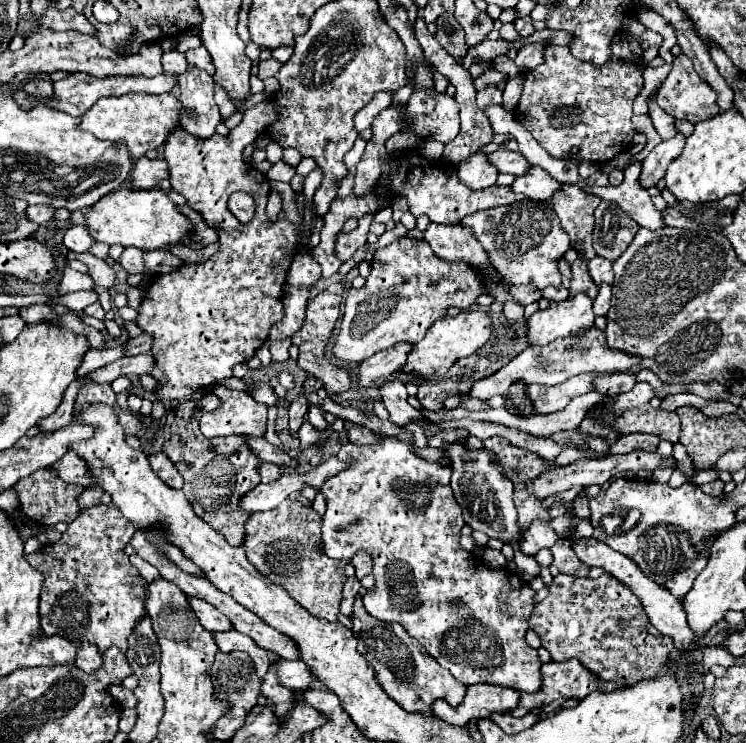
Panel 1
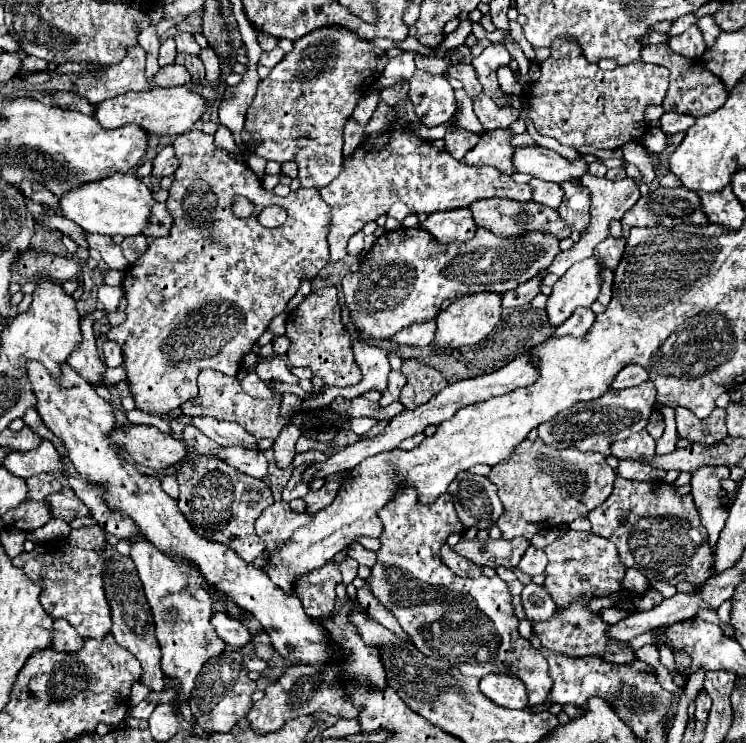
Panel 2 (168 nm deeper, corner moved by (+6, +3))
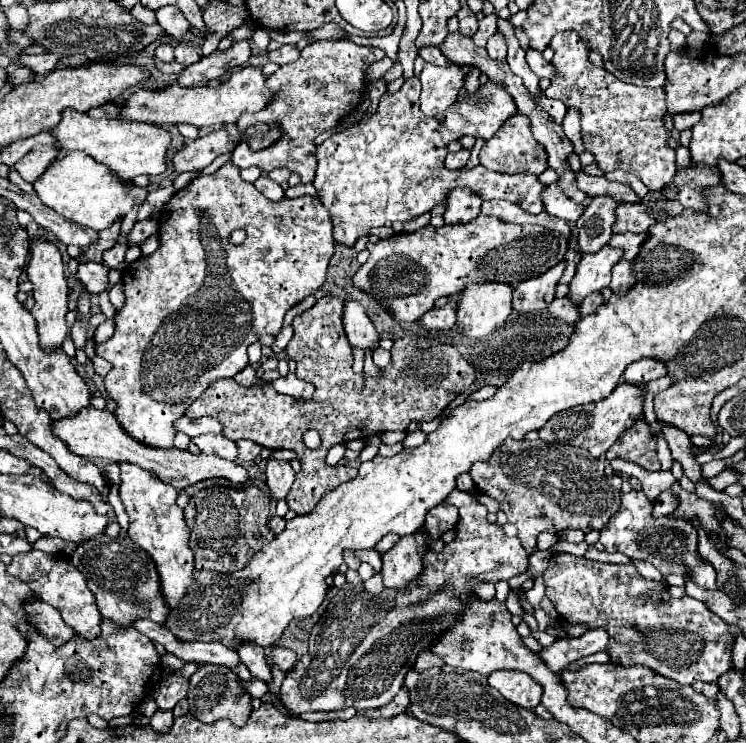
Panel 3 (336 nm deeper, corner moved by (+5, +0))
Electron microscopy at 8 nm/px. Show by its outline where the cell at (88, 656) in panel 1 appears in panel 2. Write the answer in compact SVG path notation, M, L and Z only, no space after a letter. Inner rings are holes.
M56 620L52 648L56 652L78 652L84 648L84 638L78 636L78 632L66 620Z

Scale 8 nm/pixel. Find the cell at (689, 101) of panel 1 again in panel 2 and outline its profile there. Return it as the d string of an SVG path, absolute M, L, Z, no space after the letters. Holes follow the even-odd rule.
M654 44L654 46L644 46L640 52L640 58L644 62L652 62L652 64L664 64L670 70L670 88L666 92L666 98L662 102L662 108L666 112L678 112L678 114L690 114L694 118L706 116L716 112L724 100L728 98L728 94L724 92L724 84L720 84L720 80L716 80L716 76L712 76L712 72L708 72L706 68L702 68L700 60L692 60L692 58L684 58L676 52L670 50L668 44Z

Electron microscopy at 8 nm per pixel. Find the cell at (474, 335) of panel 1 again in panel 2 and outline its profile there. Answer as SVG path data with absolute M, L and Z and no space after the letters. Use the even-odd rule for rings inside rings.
M480 292L480 294L472 294L472 296L462 296L438 314L436 336L430 346L436 350L446 350L446 348L460 348L460 346L478 344L494 330L498 320L500 320L500 294Z

